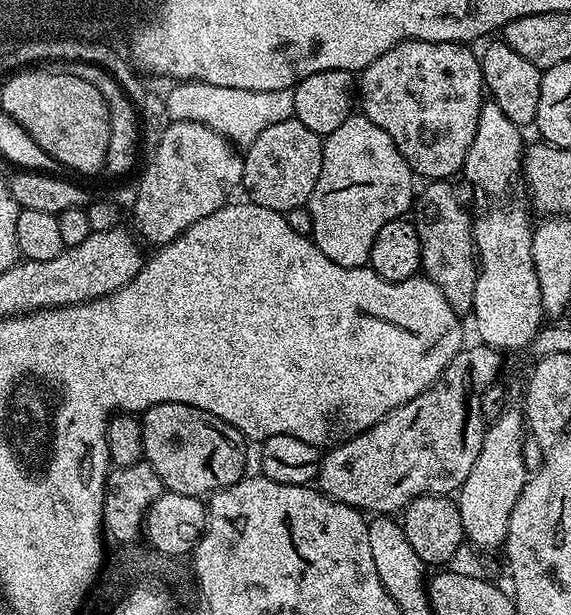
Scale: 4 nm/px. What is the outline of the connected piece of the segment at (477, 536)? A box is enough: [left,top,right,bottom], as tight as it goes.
[458,410,530,550]

